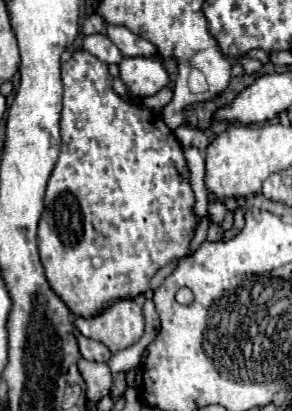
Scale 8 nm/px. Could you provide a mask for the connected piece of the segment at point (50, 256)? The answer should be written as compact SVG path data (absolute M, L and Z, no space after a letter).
M76 51L68 63L62 63L62 85L64 85L64 109L62 109L62 119L60 119L60 133L62 133L62 149L60 157L54 165L54 171L48 179L48 189L44 197L44 213L38 223L38 251L42 255L42 265L46 269L46 279L54 293L68 305L68 309L78 315L78 317L96 317L102 309L106 309L110 303L116 299L134 299L136 295L144 293L150 287L150 279L168 263L174 259L182 259L190 243L194 239L194 227L198 225L198 217L194 213L194 191L190 185L190 171L184 159L184 151L172 129L164 123L164 119L158 113L152 113L146 107L140 107L136 103L130 103L122 99L114 89L112 89L112 75L108 73L108 65L88 51Z

